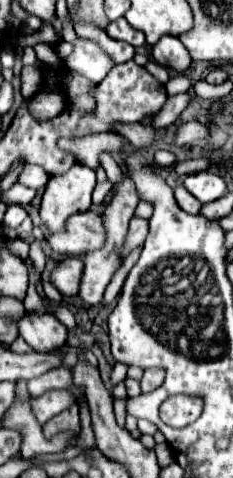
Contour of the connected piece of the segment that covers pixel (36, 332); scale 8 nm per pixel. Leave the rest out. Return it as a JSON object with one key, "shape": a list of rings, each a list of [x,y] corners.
{"shape":[[[26,313],[18,321],[18,333],[36,351],[52,351],[62,347],[68,337],[68,329],[50,313]]]}

